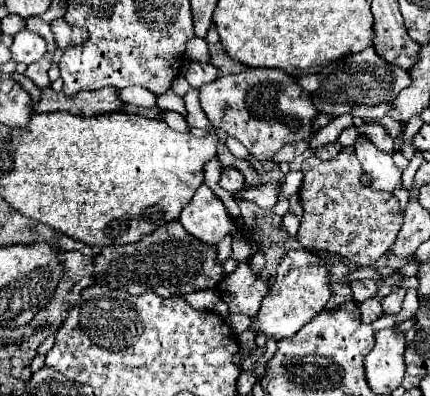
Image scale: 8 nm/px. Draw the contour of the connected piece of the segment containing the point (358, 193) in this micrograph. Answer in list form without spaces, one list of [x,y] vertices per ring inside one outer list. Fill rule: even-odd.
[[[343,147],[343,151],[329,161],[321,161],[311,155],[303,161],[301,171],[305,175],[301,185],[301,205],[305,209],[305,217],[299,227],[297,241],[305,249],[351,257],[351,263],[363,267],[373,265],[391,249],[403,221],[399,201],[391,193],[361,185],[361,167],[353,147]]]

